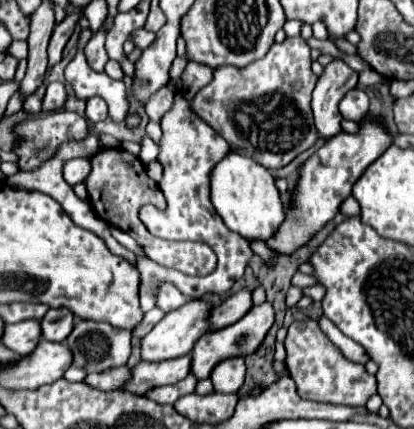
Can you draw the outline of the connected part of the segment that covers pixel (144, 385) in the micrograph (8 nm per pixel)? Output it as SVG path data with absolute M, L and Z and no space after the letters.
M187 354L175 360L163 360L163 362L139 362L131 370L133 370L133 380L123 390L135 392L137 396L141 396L155 386L175 384L183 380L191 372L191 356Z

